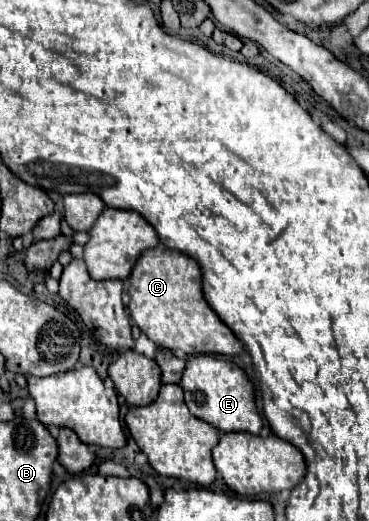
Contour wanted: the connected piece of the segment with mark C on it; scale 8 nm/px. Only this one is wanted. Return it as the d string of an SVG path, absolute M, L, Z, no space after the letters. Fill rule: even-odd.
M160 248L144 252L126 282L126 292L130 294L130 318L158 348L170 348L172 352L184 350L186 354L242 352L240 340L216 316L216 312L208 308L202 296L200 268L186 254L182 256Z

